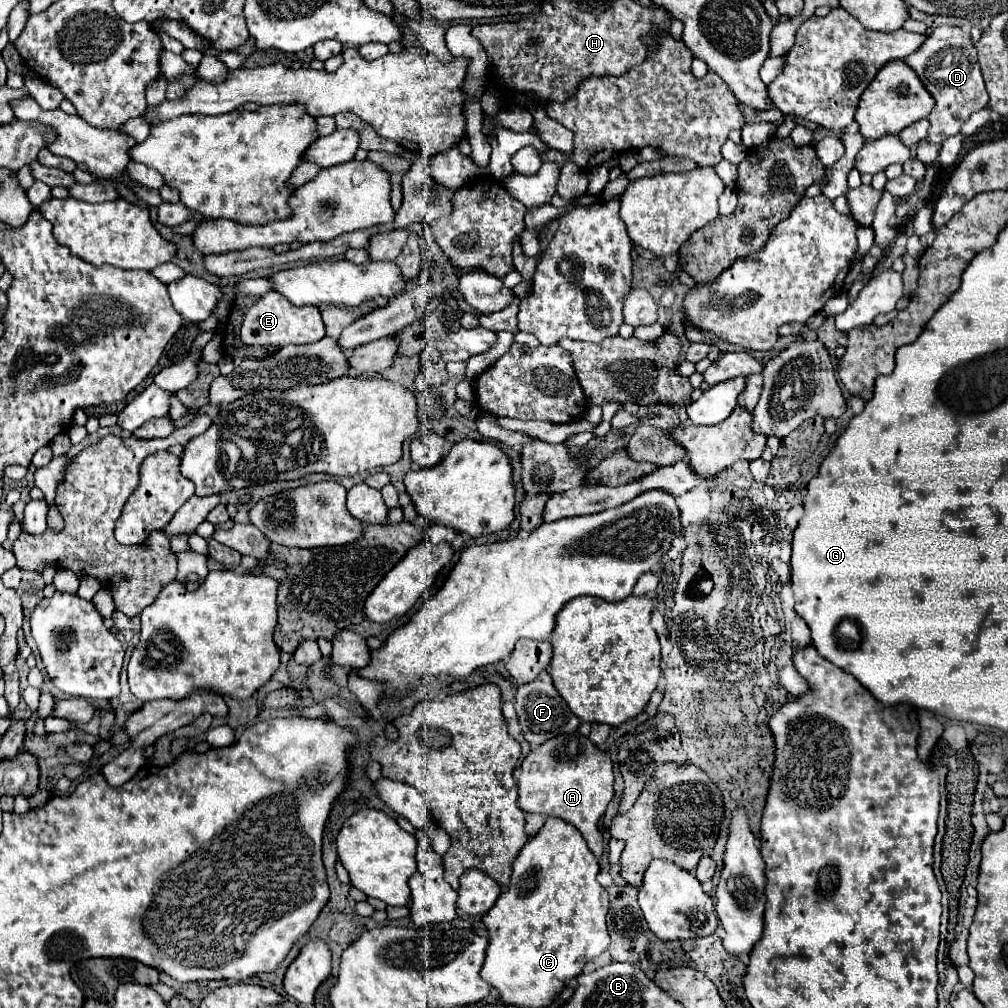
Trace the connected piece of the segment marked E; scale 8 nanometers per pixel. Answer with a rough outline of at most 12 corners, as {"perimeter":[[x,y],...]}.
{"perimeter":[[269,291],[245,313],[245,345],[323,339],[317,307]]}

